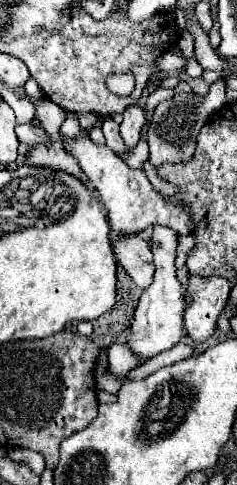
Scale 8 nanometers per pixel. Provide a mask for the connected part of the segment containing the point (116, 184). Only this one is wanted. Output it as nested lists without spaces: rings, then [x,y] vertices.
[[[87,131],[79,137],[69,139],[69,141],[63,139],[63,147],[65,147],[65,151],[69,151],[77,159],[77,163],[81,165],[81,171],[85,173],[85,177],[93,185],[95,193],[99,195],[103,207],[107,209],[109,225],[111,225],[115,237],[137,235],[145,227],[151,227],[157,223],[171,228],[178,235],[189,235],[193,231],[193,223],[189,219],[189,213],[183,207],[165,201],[157,191],[153,191],[145,171],[135,171],[135,169],[127,167],[109,147],[95,145],[89,139]]]

